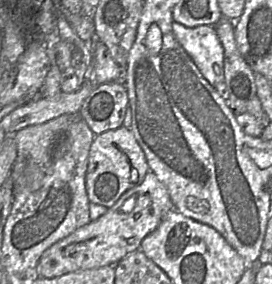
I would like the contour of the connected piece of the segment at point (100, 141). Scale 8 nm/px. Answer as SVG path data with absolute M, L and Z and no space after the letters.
M122 125L96 135L90 147L86 174L89 201L112 207L126 191L141 184L149 170L145 153L130 128Z

